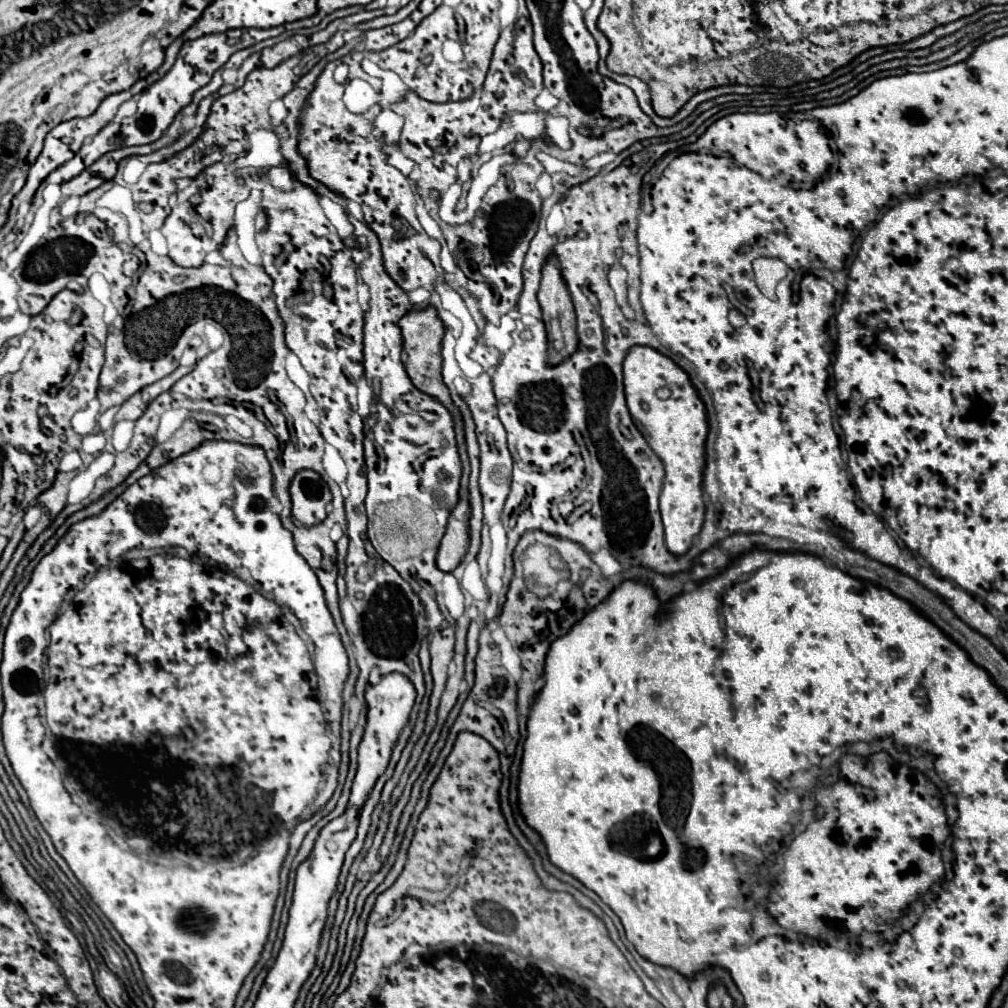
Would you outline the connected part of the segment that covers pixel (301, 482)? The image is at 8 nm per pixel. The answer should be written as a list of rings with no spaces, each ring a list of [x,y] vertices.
[[[311,469],[299,471],[291,481],[291,499],[293,499],[293,517],[303,525],[319,525],[327,517],[327,503],[333,495],[329,485],[321,479],[319,473]]]

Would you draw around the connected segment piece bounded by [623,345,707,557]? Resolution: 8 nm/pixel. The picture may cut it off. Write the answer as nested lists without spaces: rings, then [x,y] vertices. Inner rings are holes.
[[[631,347],[623,361],[623,375],[627,407],[633,423],[665,465],[665,483],[659,497],[659,509],[665,527],[665,545],[675,557],[679,557],[689,551],[691,541],[701,531],[705,517],[705,503],[701,493],[707,439],[705,407],[687,373],[669,357],[651,347]],[[659,387],[667,387],[671,397],[659,399],[655,395]]]

